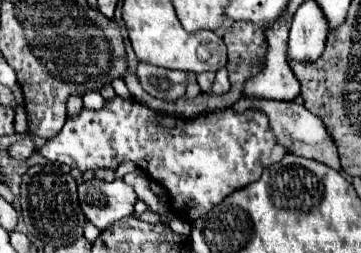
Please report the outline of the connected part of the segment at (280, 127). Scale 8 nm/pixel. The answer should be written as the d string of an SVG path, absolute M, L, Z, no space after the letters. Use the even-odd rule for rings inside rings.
M241 98L233 110L237 112L243 112L247 108L259 108L263 110L267 116L269 116L269 122L271 122L271 128L275 128L275 136L277 140L287 146L293 154L297 156L303 156L303 158L309 158L309 160L317 160L333 170L341 170L341 164L339 164L339 154L337 154L337 148L331 140L331 136L327 134L323 122L311 114L305 106L299 106L295 102L269 102L265 98Z

